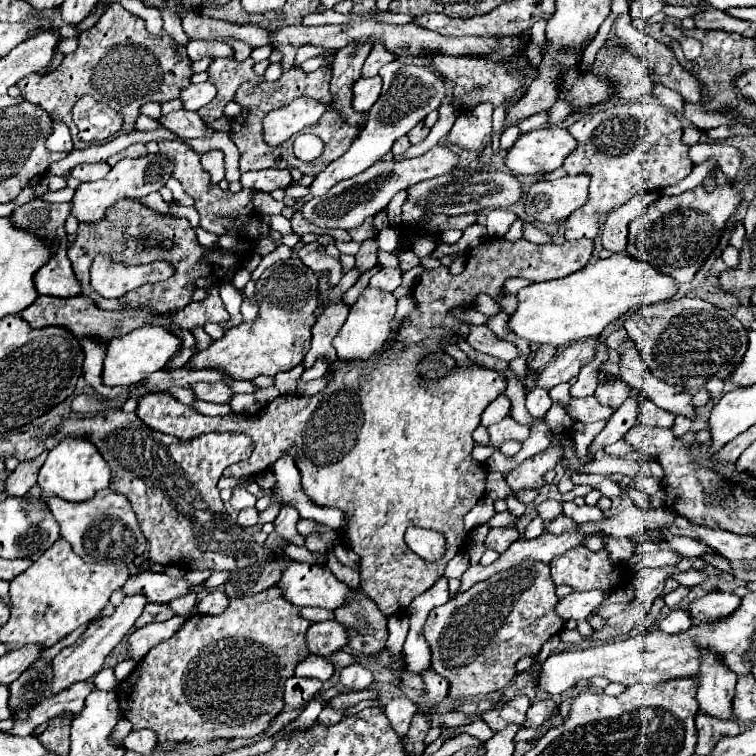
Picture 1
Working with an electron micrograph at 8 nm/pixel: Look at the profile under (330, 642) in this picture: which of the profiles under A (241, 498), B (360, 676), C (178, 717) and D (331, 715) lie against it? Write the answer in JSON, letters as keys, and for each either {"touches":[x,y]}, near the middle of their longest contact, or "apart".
{"A":"apart","B":"apart","C":{"touches":[306,639]},"D":"apart"}

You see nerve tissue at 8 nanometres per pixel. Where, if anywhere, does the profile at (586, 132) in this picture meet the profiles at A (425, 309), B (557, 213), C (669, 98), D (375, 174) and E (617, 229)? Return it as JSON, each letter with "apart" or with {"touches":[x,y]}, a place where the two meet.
{"A":{"touches":[581,238]},"B":{"touches":[588,191]},"C":{"touches":[664,104]},"D":"apart","E":{"touches":[635,195]}}

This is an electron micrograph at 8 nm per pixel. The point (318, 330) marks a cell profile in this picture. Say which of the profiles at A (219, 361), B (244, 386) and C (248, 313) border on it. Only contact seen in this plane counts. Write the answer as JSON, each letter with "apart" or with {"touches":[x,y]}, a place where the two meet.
{"A":{"touches":[311,335]},"B":"apart","C":"apart"}

